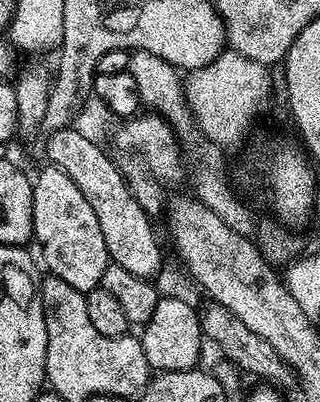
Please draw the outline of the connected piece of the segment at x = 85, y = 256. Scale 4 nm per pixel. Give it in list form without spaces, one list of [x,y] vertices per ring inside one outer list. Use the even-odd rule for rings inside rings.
[[[50,164],[44,167],[33,178],[34,241],[39,242],[43,262],[51,269],[48,271],[54,277],[65,280],[65,284],[87,294],[102,283],[103,273],[109,265],[101,224],[97,224],[97,216],[93,208],[89,208],[89,200],[81,196],[77,184],[69,180],[66,172]]]

